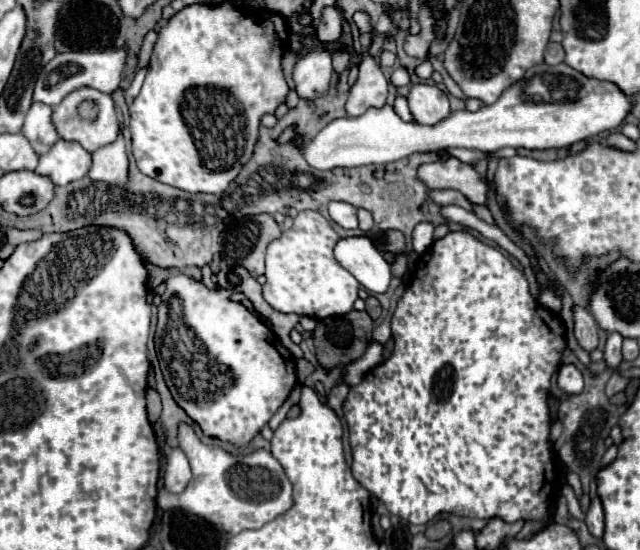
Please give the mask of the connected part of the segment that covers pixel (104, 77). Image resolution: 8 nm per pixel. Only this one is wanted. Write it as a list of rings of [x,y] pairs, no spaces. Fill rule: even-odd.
[[[70,50],[65,54],[57,54],[39,74],[37,82],[35,82],[35,90],[33,90],[33,102],[45,102],[49,106],[57,106],[67,94],[71,94],[73,90],[91,86],[97,88],[99,92],[111,94],[121,80],[121,70],[125,64],[125,56],[127,52],[121,50]]]

